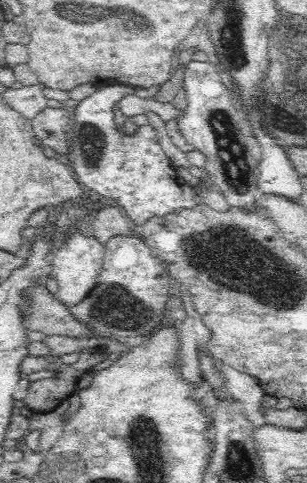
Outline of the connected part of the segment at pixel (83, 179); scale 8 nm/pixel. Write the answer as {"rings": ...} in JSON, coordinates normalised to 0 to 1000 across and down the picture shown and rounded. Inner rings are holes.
{"rings":[[[423,174],[345,176],[345,180],[316,184],[300,197],[257,209],[241,230],[241,259],[300,259],[300,263],[313,263],[326,271],[339,304],[332,304],[332,313],[319,313],[313,350],[306,350],[306,337],[274,325],[274,313],[287,313],[287,308],[248,304],[248,296],[235,304],[221,304],[215,329],[208,331],[228,344],[257,379],[306,391],[313,400],[326,400],[326,406],[352,404],[378,424],[388,424],[388,433],[420,453],[430,470],[453,474],[489,449],[534,449],[534,445],[586,437],[586,433],[625,433],[645,416],[632,391],[619,383],[606,383],[599,371],[580,366],[573,350],[554,337],[554,327],[534,321],[534,311],[524,300],[515,300],[508,277],[502,277],[489,257],[443,261],[436,271],[394,271],[378,263],[371,217],[381,217],[407,197],[430,197],[430,193],[436,193],[436,180]]]}

